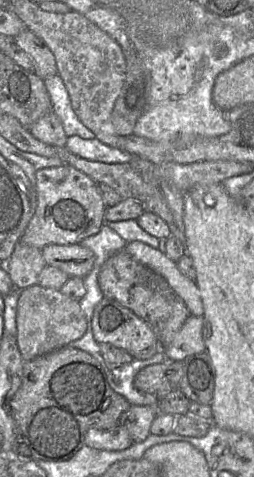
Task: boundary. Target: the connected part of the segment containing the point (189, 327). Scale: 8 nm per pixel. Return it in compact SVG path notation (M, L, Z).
M190 315L173 341L161 347L170 361L183 361L191 355L206 352L203 339L203 317Z

